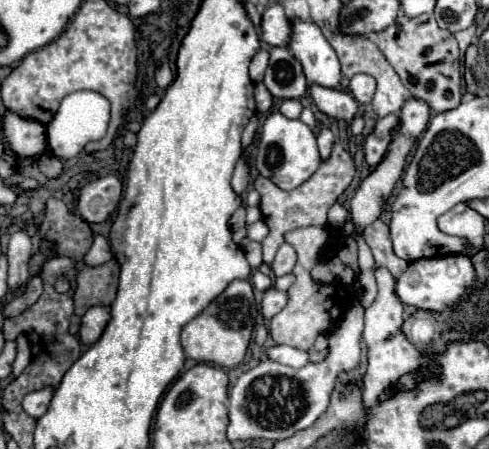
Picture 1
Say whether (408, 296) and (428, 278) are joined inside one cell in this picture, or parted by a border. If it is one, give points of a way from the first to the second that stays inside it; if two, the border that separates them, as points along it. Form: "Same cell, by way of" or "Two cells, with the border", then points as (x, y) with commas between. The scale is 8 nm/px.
Same cell, by way of (434, 290)

